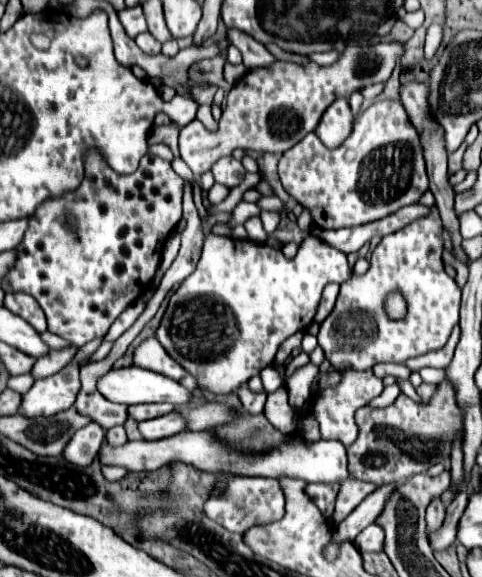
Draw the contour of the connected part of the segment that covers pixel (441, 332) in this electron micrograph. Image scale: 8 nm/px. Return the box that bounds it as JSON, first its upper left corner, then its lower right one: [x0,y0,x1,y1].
[318,206,460,370]

